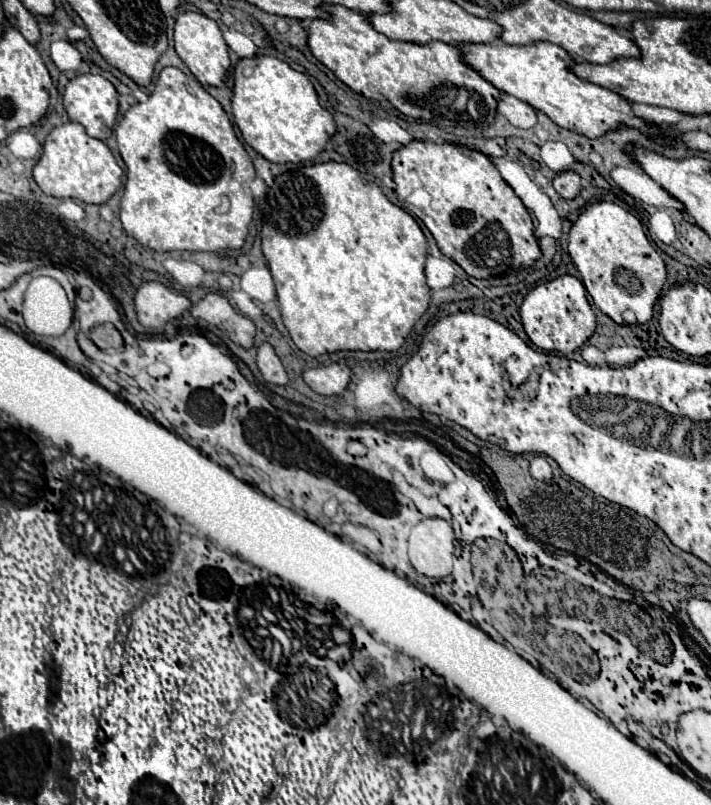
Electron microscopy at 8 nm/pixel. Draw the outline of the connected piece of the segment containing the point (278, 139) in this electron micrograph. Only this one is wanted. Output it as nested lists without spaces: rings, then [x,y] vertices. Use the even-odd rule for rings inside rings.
[[[259,54],[241,58],[235,66],[233,86],[233,118],[243,134],[243,140],[269,162],[305,162],[313,160],[335,134],[335,120],[319,104],[319,96],[311,80],[293,70],[287,62]]]

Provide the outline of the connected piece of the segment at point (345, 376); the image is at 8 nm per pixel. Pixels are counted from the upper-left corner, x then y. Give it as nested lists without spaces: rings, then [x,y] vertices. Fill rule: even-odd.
[[[339,364],[309,368],[303,372],[303,380],[307,382],[307,386],[323,396],[341,394],[349,384],[349,376],[351,372],[343,370]]]

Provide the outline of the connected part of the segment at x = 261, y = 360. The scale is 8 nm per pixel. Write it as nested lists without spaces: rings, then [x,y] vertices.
[[[263,342],[257,350],[257,366],[259,366],[259,370],[261,370],[261,374],[267,382],[277,384],[277,386],[283,386],[283,384],[289,382],[281,360],[277,358],[273,346],[267,344],[267,342]]]

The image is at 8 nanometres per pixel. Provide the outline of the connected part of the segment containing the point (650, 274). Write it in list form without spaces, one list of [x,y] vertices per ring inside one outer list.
[[[613,202],[585,208],[569,230],[569,256],[595,306],[613,322],[623,324],[623,312],[633,310],[639,324],[653,318],[653,306],[665,282],[665,264],[643,232],[643,224]]]

